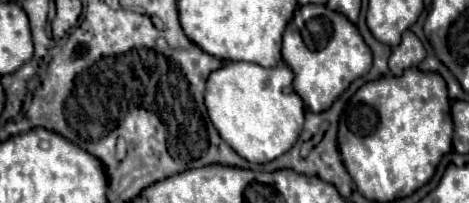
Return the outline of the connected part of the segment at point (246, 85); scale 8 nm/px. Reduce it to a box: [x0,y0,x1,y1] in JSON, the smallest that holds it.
[204,61,304,163]

